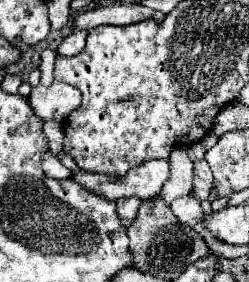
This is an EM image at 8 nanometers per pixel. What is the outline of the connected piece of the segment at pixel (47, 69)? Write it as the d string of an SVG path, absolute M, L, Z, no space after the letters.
M46 48L41 53L41 64L39 66L41 72L41 78L48 77L49 79L41 79L41 80L53 80L54 79L54 64L56 59L56 52L52 51L49 48Z

